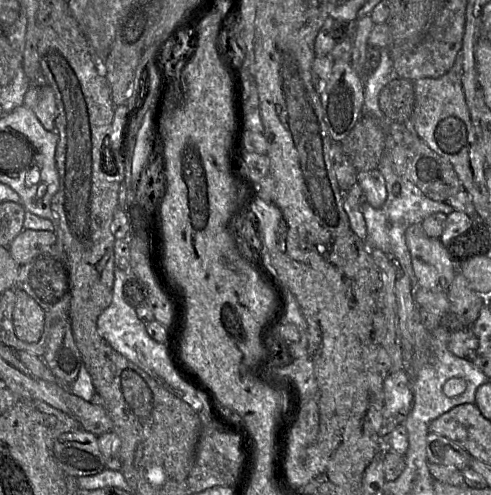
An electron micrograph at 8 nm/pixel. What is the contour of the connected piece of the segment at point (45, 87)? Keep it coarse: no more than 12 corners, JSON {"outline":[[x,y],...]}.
{"outline":[[48,84],[30,85],[24,105],[47,131],[55,129],[56,103]]}

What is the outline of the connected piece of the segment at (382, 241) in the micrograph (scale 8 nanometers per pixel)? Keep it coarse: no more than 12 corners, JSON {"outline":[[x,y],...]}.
{"outline":[[388,152],[377,170],[387,197],[360,209],[365,244],[395,258],[419,288],[405,231],[455,209],[427,198],[395,174]]}

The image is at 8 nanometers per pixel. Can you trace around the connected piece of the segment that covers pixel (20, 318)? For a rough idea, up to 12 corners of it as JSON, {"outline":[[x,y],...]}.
{"outline":[[23,290],[16,291],[16,336],[36,343],[44,311]]}

